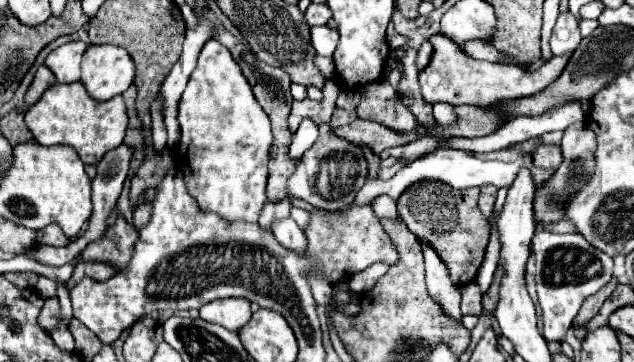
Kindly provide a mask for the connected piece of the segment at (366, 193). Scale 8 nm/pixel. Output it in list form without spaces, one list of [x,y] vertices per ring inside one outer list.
[[[438,148],[406,166],[402,166],[390,180],[366,180],[363,187],[357,192],[354,202],[363,206],[374,200],[382,194],[388,194],[392,200],[398,200],[402,196],[402,192],[406,192],[410,186],[414,186],[416,182],[422,180],[438,180],[444,182],[456,190],[466,190],[472,186],[486,186],[492,184],[496,188],[500,186],[510,186],[514,176],[518,174],[518,170],[522,166],[528,166],[536,178],[536,186],[540,186],[542,182],[546,182],[546,178],[550,178],[554,172],[538,172],[538,168],[534,168],[532,164],[532,156],[522,152],[522,150],[498,150],[498,152],[486,152],[486,154],[478,154],[478,152],[466,152],[466,150],[446,150],[446,148]]]

